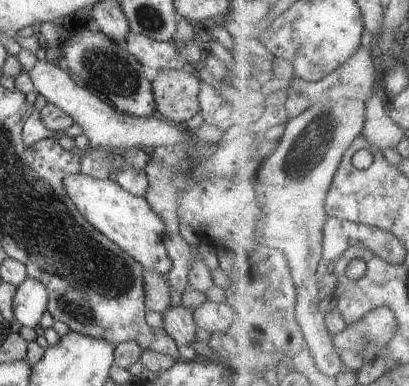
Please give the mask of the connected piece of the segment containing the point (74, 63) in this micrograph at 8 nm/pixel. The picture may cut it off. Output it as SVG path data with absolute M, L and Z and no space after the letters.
M92 26L83 27L80 32L76 32L73 36L61 41L57 46L45 50L45 60L70 73L90 91L108 101L122 113L145 118L154 111L155 99L152 84L145 74L145 67L133 55L130 55L126 45L108 37L108 34L105 34L102 30L95 29Z

